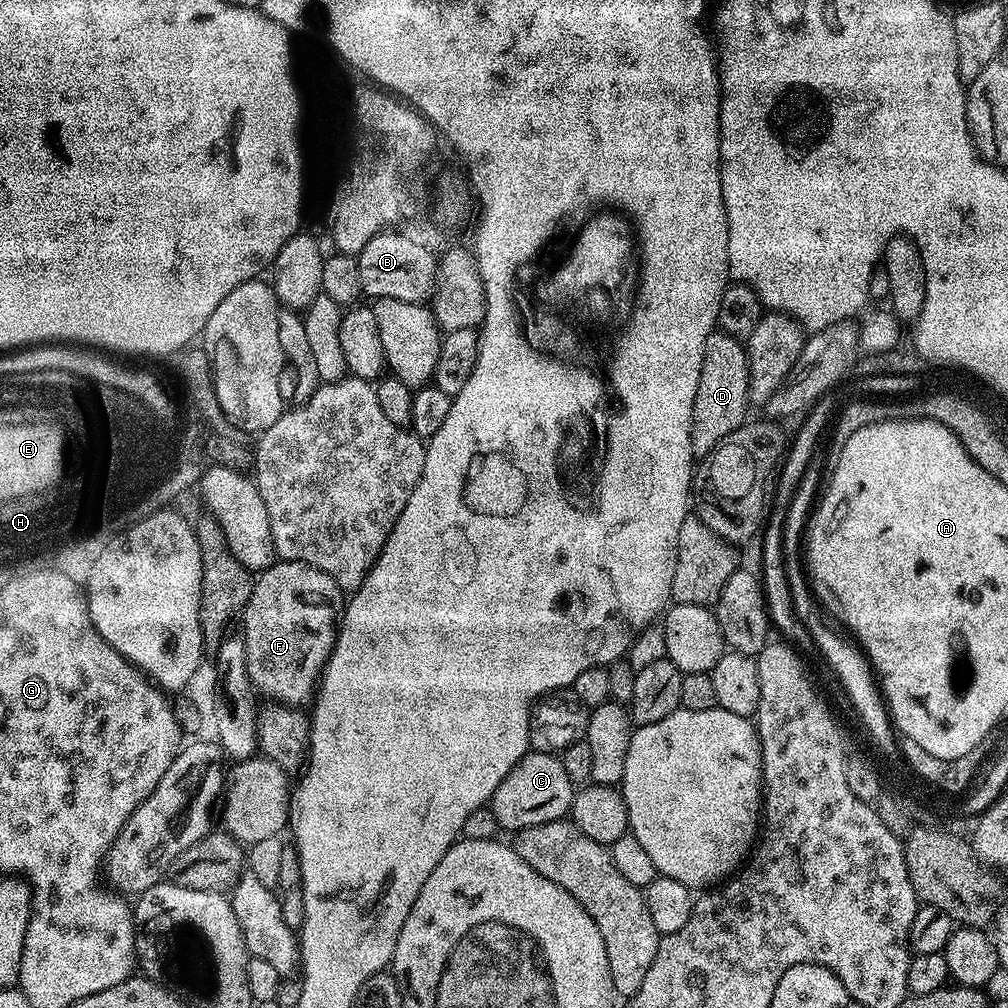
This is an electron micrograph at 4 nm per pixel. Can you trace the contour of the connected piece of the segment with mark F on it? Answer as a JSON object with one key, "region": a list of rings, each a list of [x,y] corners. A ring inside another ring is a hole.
{"region":[[[300,560],[273,562],[269,568],[259,573],[252,585],[250,598],[242,609],[242,639],[246,646],[246,666],[257,693],[272,694],[271,697],[275,701],[283,704],[303,705],[303,700],[307,701],[320,683],[324,663],[328,660],[336,641],[337,624],[341,615],[342,593],[334,578],[330,578],[330,574]]]}

